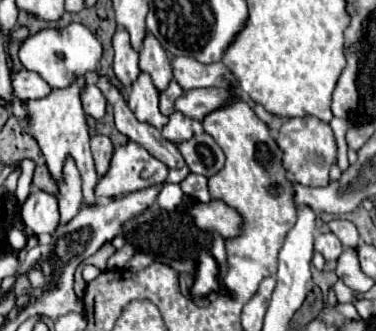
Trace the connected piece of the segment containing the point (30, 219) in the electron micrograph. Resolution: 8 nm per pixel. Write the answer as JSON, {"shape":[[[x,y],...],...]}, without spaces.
{"shape":[[[33,189],[21,209],[21,217],[23,217],[25,227],[31,229],[35,235],[55,233],[55,229],[59,225],[57,197],[45,193],[45,191]]]}

